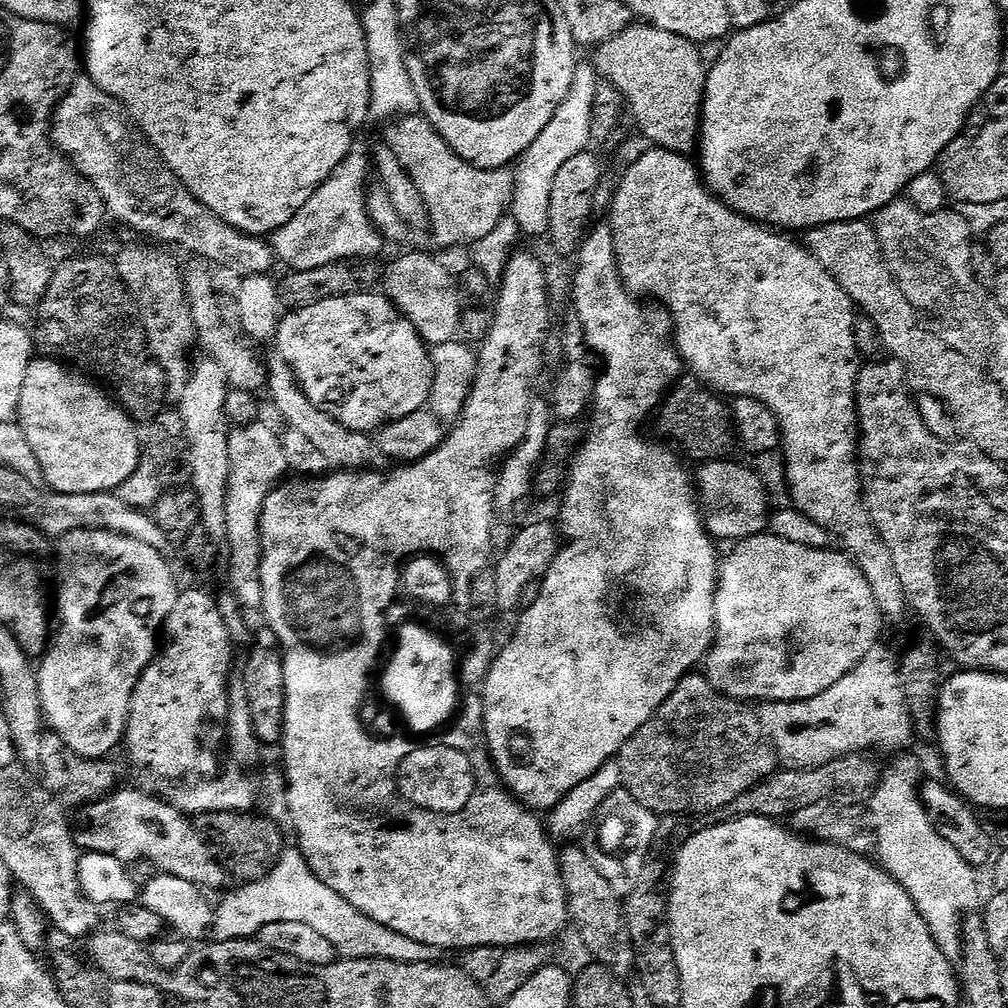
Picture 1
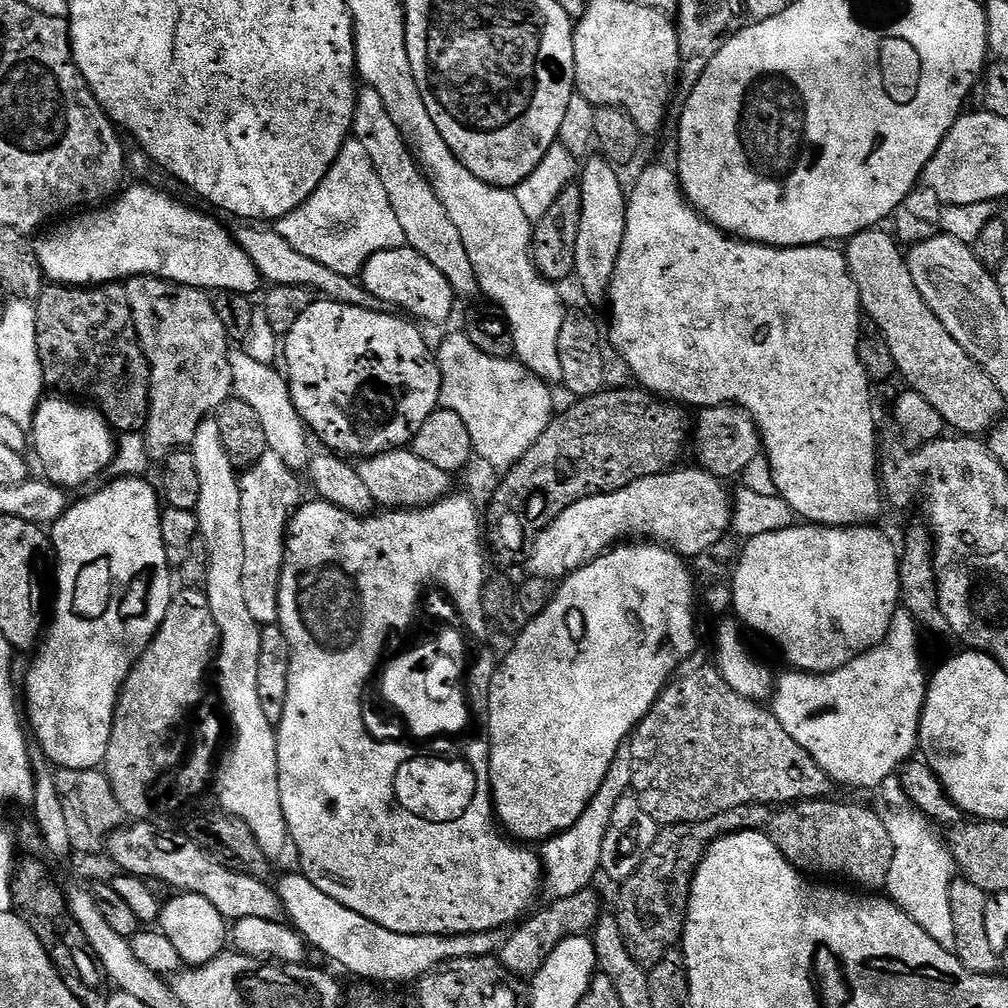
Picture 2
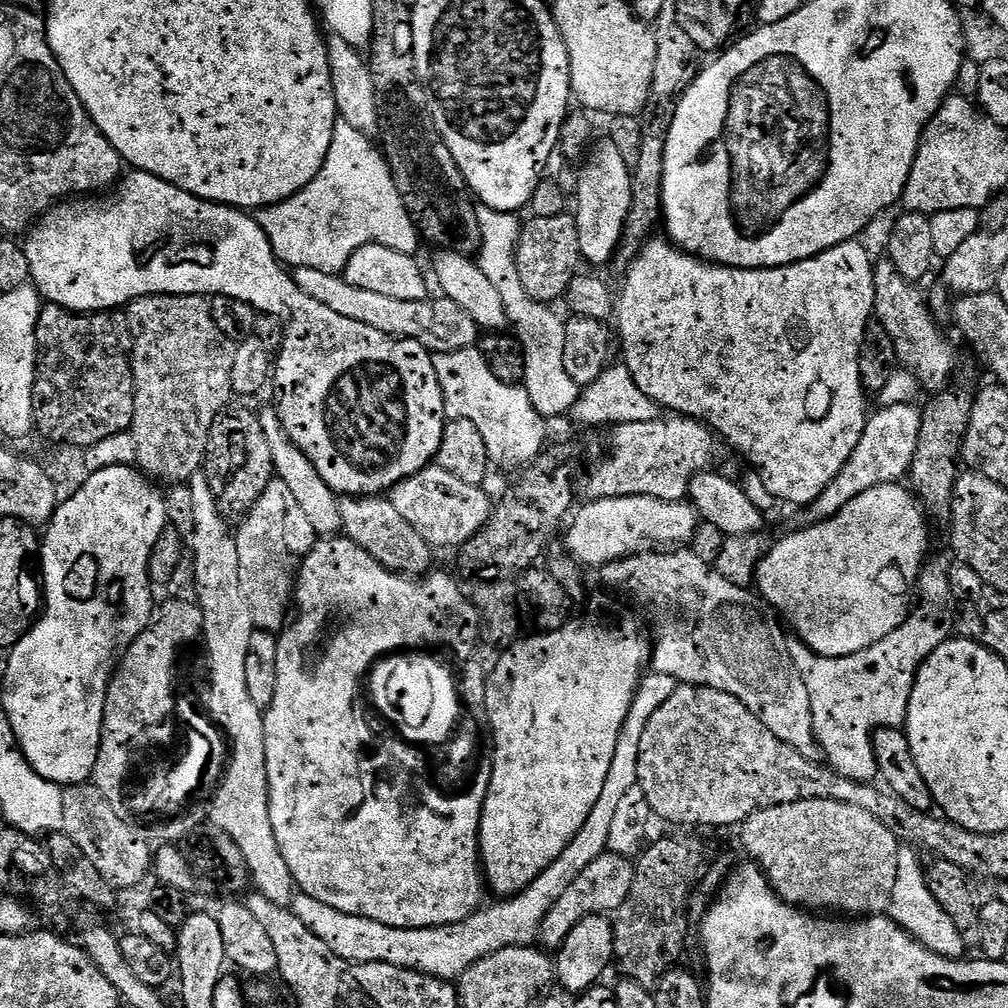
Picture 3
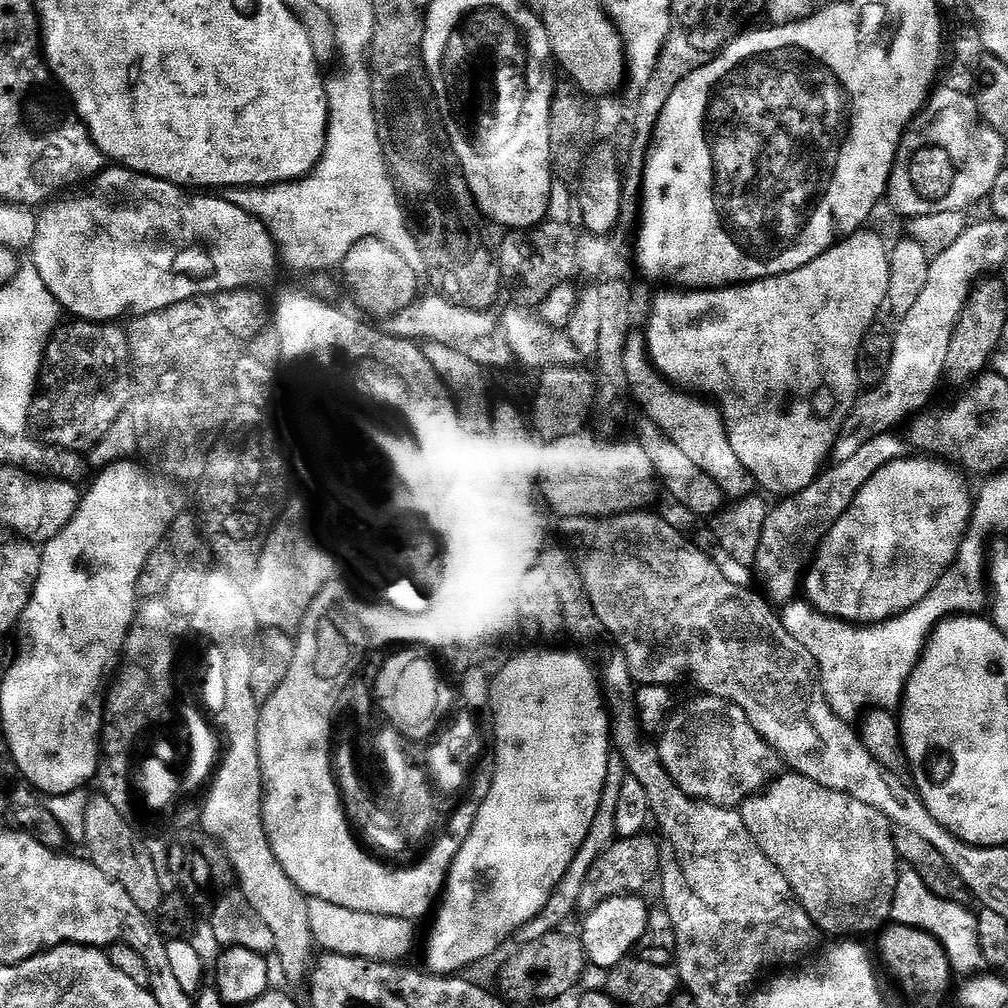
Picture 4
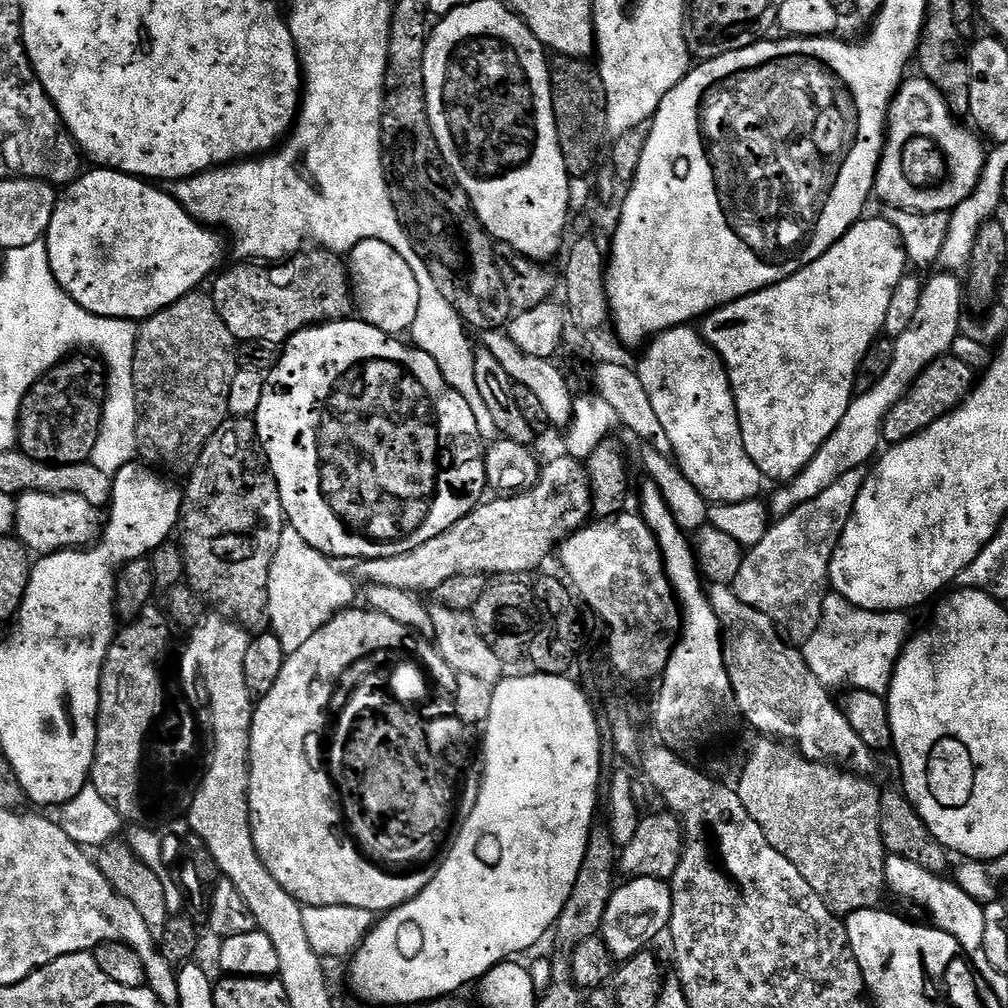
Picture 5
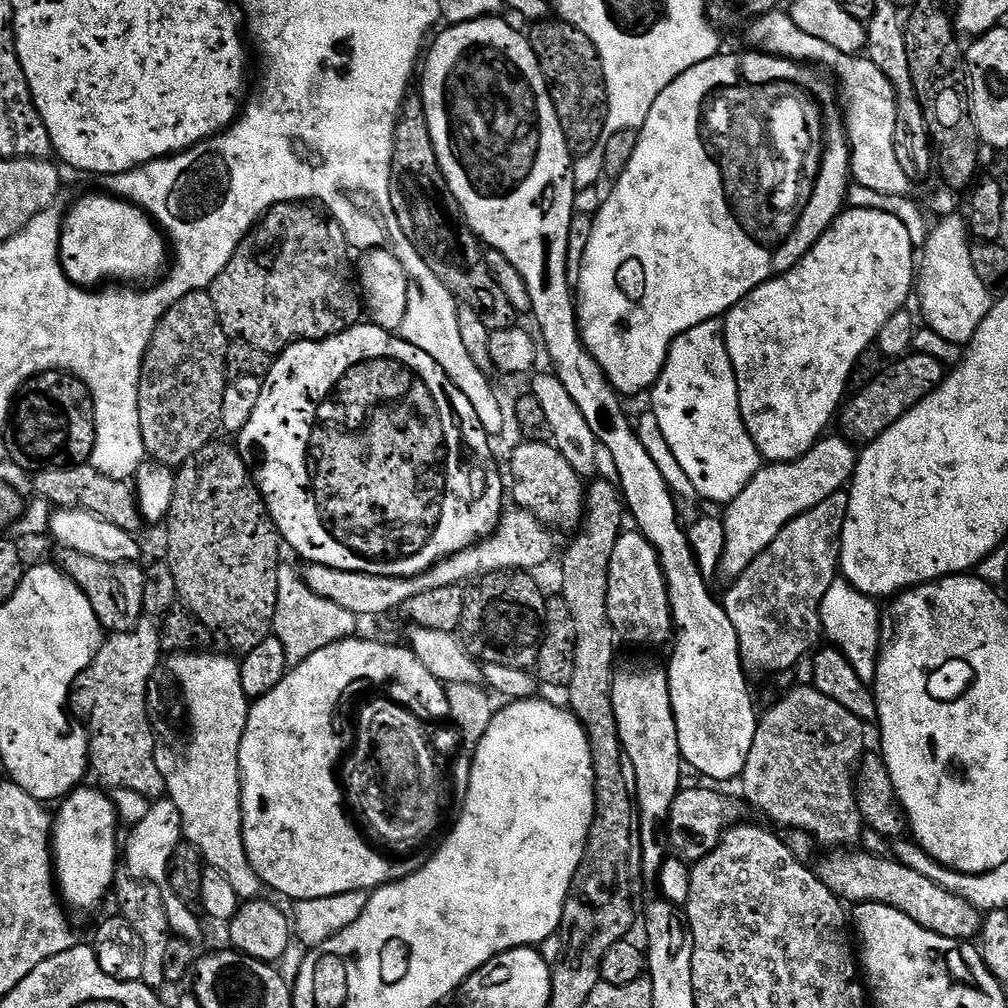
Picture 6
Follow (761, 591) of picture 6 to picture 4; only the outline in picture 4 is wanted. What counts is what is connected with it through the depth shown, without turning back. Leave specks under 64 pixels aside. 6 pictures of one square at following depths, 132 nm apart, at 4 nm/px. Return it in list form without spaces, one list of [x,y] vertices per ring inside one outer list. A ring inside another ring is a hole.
[[[884,432],[880,436],[870,438],[870,442],[866,442],[866,446],[862,446],[862,450],[854,453],[847,462],[833,463],[831,466],[825,467],[816,477],[816,481],[810,486],[806,486],[806,490],[793,496],[783,497],[777,503],[780,505],[769,511],[762,529],[762,540],[759,543],[754,570],[756,570],[757,578],[760,579],[761,586],[759,585],[759,587],[762,589],[763,595],[773,605],[783,606],[797,599],[802,588],[802,581],[816,555],[816,551],[820,548],[822,541],[828,537],[830,530],[838,522],[838,518],[842,518],[842,514],[846,514],[846,510],[850,510],[854,498],[858,498],[858,490],[862,490],[862,486],[866,486],[866,482],[870,482],[870,478],[874,478],[874,474],[878,474],[878,470],[882,470],[882,466],[895,460],[903,460],[905,455],[905,441],[901,437],[899,440],[896,434],[892,432]]]

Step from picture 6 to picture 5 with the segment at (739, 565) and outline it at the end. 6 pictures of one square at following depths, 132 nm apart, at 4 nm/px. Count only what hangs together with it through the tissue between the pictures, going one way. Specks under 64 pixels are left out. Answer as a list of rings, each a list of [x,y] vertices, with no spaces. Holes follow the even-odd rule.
[[[956,274],[939,275],[924,280],[922,302],[918,302],[914,322],[910,322],[910,326],[906,326],[906,330],[895,337],[892,361],[881,380],[869,393],[853,399],[842,422],[838,422],[834,434],[826,438],[818,454],[814,454],[814,458],[801,470],[799,476],[777,487],[780,489],[773,494],[772,502],[770,501],[770,512],[773,517],[788,516],[798,506],[810,502],[810,498],[818,498],[822,490],[834,486],[834,482],[838,482],[842,474],[850,474],[850,470],[864,468],[867,460],[871,461],[881,451],[884,420],[890,414],[890,410],[909,392],[917,378],[937,358],[951,349],[956,336],[961,335],[960,307],[965,307],[966,304],[966,292],[962,287],[961,277]]]

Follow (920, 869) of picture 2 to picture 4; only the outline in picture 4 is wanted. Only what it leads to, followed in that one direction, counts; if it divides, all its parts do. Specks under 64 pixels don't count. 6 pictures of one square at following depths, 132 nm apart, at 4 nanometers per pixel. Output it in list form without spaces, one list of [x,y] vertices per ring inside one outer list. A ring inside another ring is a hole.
[[[901,867],[898,878],[898,890],[894,894],[892,920],[897,924],[905,924],[923,932],[929,932],[942,946],[946,958],[950,962],[953,973],[960,978],[971,978],[985,971],[986,965],[982,958],[982,946],[978,942],[977,913],[971,912],[968,906],[956,904],[953,900],[938,898],[914,874],[914,870]]]

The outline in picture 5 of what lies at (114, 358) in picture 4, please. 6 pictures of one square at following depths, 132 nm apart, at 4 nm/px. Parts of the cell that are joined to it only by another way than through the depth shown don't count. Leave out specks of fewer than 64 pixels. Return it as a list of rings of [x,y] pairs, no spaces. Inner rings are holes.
[[[73,354],[60,361],[54,368],[49,368],[43,376],[37,380],[36,384],[25,394],[24,401],[20,407],[20,417],[16,423],[16,439],[19,451],[26,453],[30,458],[34,458],[43,464],[86,464],[91,461],[94,454],[94,442],[98,442],[98,434],[104,426],[104,399],[108,393],[108,377],[104,370],[104,365],[95,355]]]

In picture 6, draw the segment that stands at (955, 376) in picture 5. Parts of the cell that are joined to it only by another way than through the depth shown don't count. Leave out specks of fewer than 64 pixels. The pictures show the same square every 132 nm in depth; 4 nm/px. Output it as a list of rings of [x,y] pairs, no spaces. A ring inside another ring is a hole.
[[[913,351],[909,355],[901,356],[893,364],[896,364],[893,368],[885,367],[870,382],[868,388],[853,395],[839,413],[838,424],[840,420],[841,426],[844,427],[843,435],[857,445],[867,446],[877,440],[886,430],[890,430],[890,426],[894,426],[894,422],[898,422],[902,414],[918,406],[922,398],[936,391],[946,375],[946,367],[942,362],[930,357],[929,354],[920,352]]]

